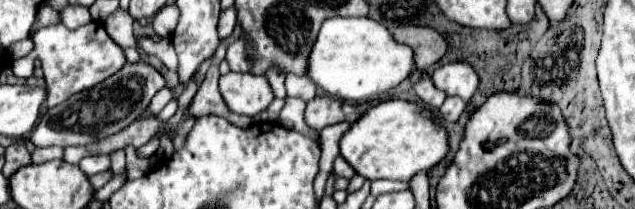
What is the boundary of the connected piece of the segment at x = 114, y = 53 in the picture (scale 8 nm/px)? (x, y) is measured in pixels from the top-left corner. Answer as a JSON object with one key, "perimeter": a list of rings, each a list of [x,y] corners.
{"perimeter":[[[63,23],[45,27],[33,35],[33,43],[35,43],[33,53],[37,55],[45,71],[45,81],[49,89],[49,97],[47,97],[49,109],[67,101],[71,95],[91,89],[97,83],[105,81],[107,77],[117,73],[127,61],[123,49],[107,35],[101,23],[89,23],[75,31],[67,29]]]}

